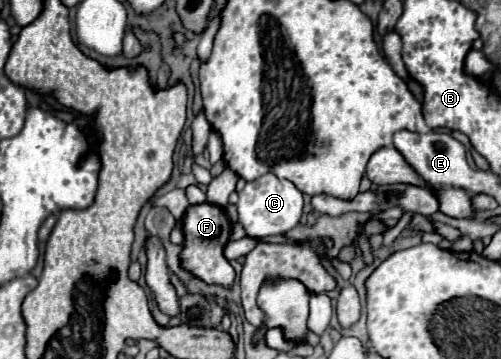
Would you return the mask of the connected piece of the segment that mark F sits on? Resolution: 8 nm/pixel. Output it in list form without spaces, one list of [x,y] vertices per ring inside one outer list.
[[[208,202],[194,204],[184,212],[182,232],[184,232],[184,244],[180,250],[180,266],[206,284],[232,288],[236,280],[236,270],[232,268],[230,260],[224,256],[224,248],[232,232],[232,222],[228,220],[226,210]]]

